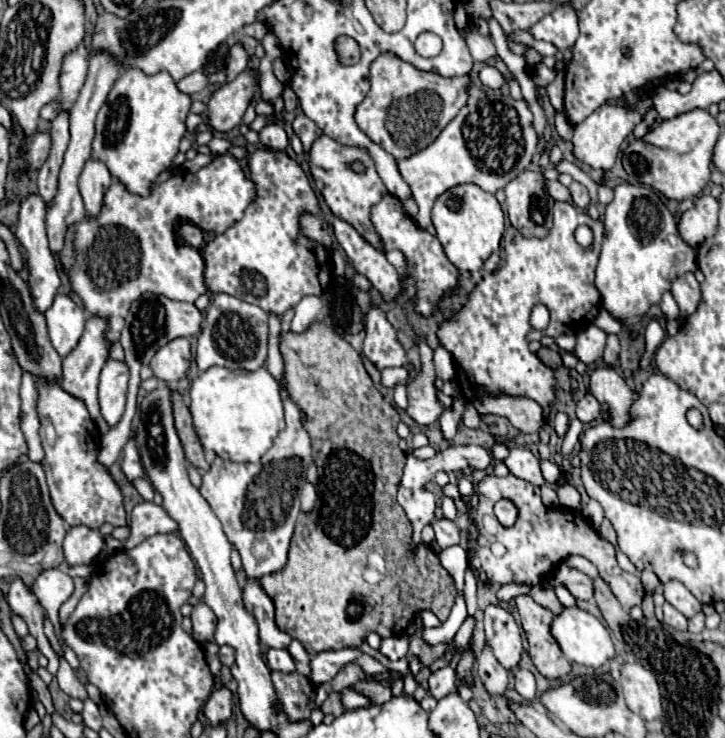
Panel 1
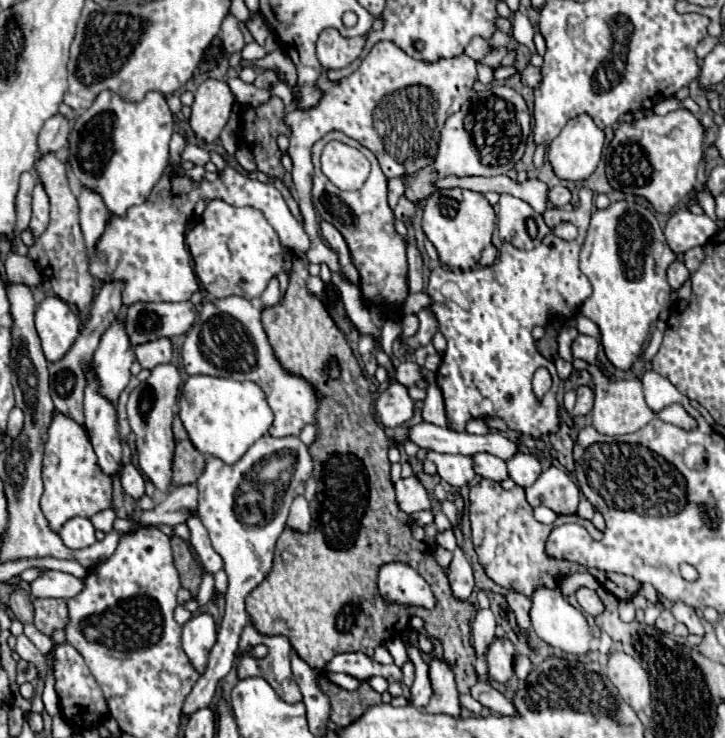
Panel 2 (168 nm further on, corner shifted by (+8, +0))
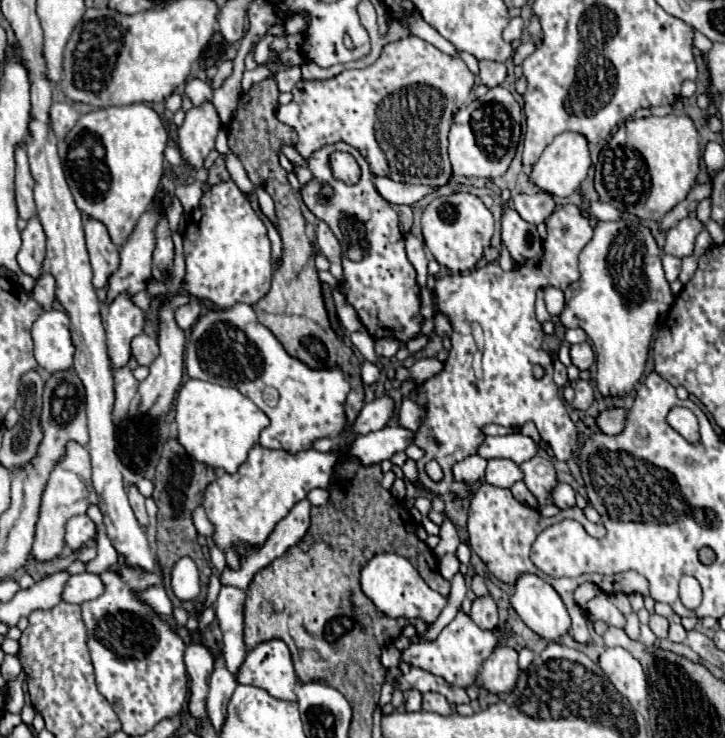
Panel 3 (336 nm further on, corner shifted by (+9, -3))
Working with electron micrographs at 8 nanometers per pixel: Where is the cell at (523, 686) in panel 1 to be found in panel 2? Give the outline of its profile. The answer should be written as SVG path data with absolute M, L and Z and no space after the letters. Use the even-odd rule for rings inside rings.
M517 656L517 658L515 658L515 666L513 666L513 670L515 670L517 680L523 682L523 680L529 676L529 672L531 672L531 662L529 662L529 658L525 658L525 656Z

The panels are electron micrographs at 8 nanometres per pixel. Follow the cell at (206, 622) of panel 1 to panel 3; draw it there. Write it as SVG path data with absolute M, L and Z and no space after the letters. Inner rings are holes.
M190 641L184 653L184 663L190 679L190 699L188 699L188 713L194 719L204 721L206 717L206 697L208 697L208 681L214 669L212 653L200 643Z

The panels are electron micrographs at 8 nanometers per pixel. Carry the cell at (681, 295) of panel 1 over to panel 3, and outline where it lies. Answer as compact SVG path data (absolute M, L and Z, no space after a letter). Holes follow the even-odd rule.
M662 255L662 265L664 265L664 273L666 273L668 283L676 281L678 275L680 275L682 259L680 259L680 257L674 257L674 255Z

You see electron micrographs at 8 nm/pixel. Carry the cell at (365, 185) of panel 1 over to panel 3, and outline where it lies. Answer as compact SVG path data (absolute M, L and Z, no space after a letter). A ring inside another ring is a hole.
M334 143L334 145L326 145L322 149L318 149L310 159L308 159L308 167L310 171L314 173L314 179L310 183L304 185L302 189L302 199L306 203L306 207L318 217L322 219L324 223L328 223L328 227L332 229L332 233L338 237L340 245L342 245L342 267L344 267L344 281L342 285L338 285L338 289L344 293L346 301L356 309L360 321L364 323L364 327L370 331L374 331L374 337L382 337L384 333L388 337L394 337L402 343L414 339L420 335L420 329L422 329L422 315L420 315L420 287L416 283L416 271L412 267L412 263L408 261L406 257L406 251L404 251L404 235L400 233L398 229L398 215L394 213L392 205L382 199L378 195L378 191L374 191L374 175L370 173L368 169L368 163L364 161L364 157L354 149L350 147L348 143ZM332 151L344 151L344 153L350 153L356 163L360 165L360 181L352 187L348 187L346 183L338 181L332 177L332 167L330 167L330 155ZM320 183L330 183L334 187L334 197L330 203L318 203L318 191L320 191Z

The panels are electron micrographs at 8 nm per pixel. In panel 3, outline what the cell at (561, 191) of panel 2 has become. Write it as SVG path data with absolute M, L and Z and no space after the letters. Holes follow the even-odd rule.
M544 191L536 193L536 195L516 195L512 199L514 209L518 211L518 215L528 221L530 225L538 225L544 223L550 213L554 211L554 199L550 195L546 195Z

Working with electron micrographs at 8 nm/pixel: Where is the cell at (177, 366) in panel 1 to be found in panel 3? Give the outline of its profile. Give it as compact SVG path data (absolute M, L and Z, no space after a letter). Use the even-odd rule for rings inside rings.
M142 333L142 335L136 335L132 339L132 355L136 357L138 365L150 365L156 355L158 355L158 343L154 337Z

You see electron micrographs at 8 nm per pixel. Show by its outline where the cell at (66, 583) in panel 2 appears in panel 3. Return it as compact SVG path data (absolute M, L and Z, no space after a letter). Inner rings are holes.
M80 573L80 575L72 575L64 587L64 593L62 593L62 599L68 601L68 603L84 603L84 601L90 601L90 599L96 599L100 597L104 591L104 583L100 579L100 575L94 575L94 573Z

